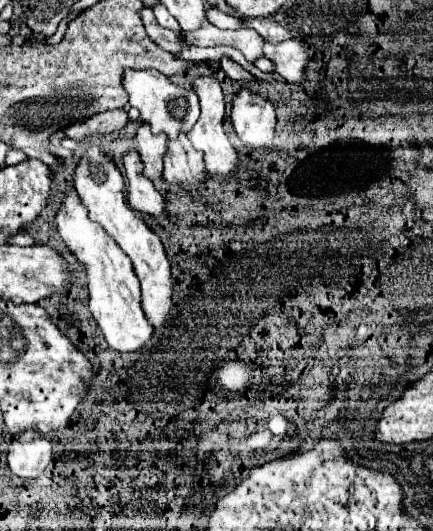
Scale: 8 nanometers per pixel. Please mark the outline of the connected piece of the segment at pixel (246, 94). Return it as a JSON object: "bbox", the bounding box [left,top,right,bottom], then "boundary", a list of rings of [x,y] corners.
{"bbox":[231,88,275,144],"boundary":[[[239,88],[231,100],[231,122],[241,140],[247,144],[269,144],[275,138],[273,104],[249,88]]]}

